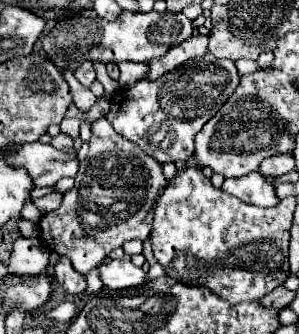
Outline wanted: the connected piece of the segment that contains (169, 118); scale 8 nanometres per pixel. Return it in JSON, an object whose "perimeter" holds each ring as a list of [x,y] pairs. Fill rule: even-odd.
{"perimeter":[[[209,52],[167,72],[161,80],[139,80],[111,98],[107,120],[117,134],[135,142],[157,162],[187,162],[193,156],[193,138],[235,92],[241,76],[233,60],[217,60]]]}

